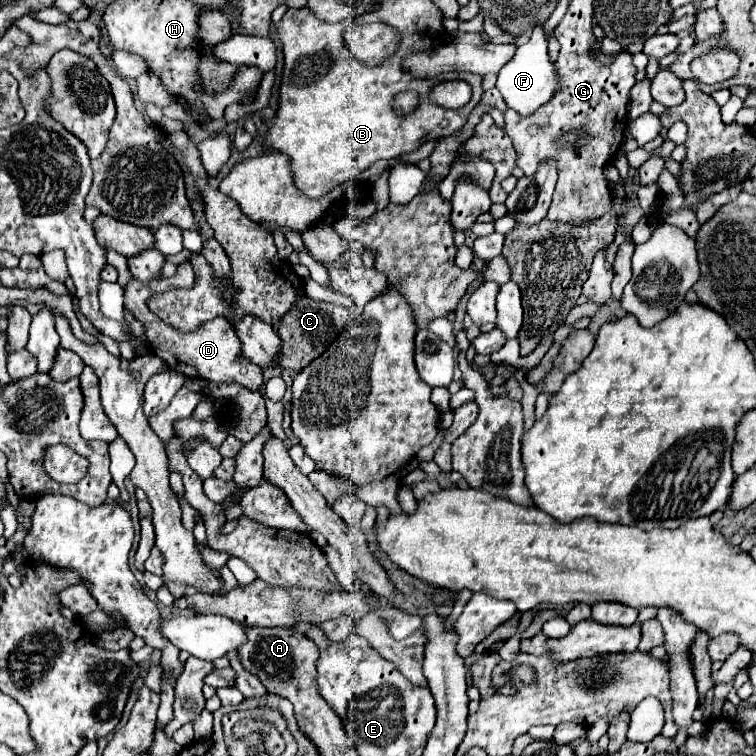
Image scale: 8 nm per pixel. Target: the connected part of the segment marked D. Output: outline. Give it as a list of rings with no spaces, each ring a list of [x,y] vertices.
[[[183,262],[179,266],[179,270],[173,278],[165,278],[163,282],[162,279],[154,280],[147,286],[147,284],[141,284],[137,278],[131,278],[127,282],[127,286],[123,288],[125,290],[125,308],[133,314],[135,320],[139,320],[143,324],[147,344],[151,346],[151,350],[157,356],[161,356],[161,360],[165,360],[165,364],[171,370],[181,372],[181,374],[191,376],[191,378],[197,376],[197,378],[207,378],[207,380],[213,380],[213,382],[237,382],[237,384],[243,384],[251,390],[257,390],[263,382],[261,368],[241,354],[243,344],[237,338],[233,324],[225,316],[217,316],[215,320],[201,324],[197,330],[185,332],[185,330],[179,330],[171,324],[165,324],[157,314],[153,314],[149,310],[149,306],[147,306],[149,296],[155,296],[155,294],[166,290],[173,290],[173,288],[189,290],[189,288],[193,288],[193,284],[195,284],[195,270],[187,262]]]

